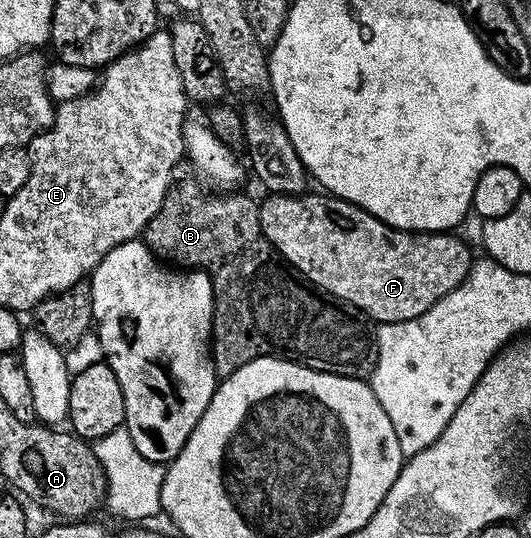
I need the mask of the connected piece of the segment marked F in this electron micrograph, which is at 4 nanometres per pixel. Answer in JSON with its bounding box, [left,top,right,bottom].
[259,194,474,325]

